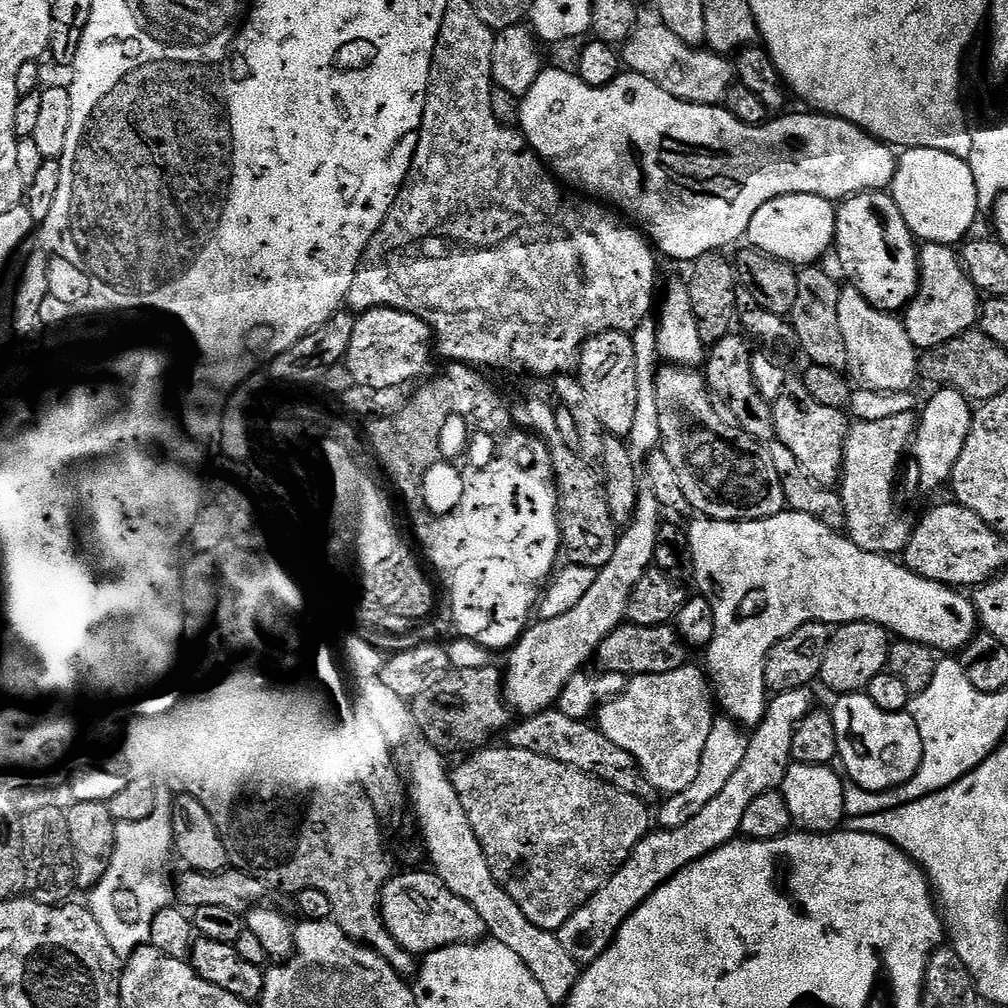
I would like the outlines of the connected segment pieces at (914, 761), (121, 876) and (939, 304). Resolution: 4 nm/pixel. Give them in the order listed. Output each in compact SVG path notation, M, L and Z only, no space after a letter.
M866 694L843 695L830 711L834 718L834 730L838 734L838 760L844 763L848 771L847 779L872 792L886 792L899 788L908 780L915 778L923 760L922 735L919 734L915 720L908 712L887 712L878 706Z
M164 792L155 793L156 809L152 812L152 817L139 825L135 830L128 830L123 834L117 835L116 845L114 846L113 857L110 858L110 866L102 878L102 882L96 884L91 889L87 907L90 909L92 921L99 926L106 942L117 954L117 957L127 958L140 948L145 947L152 939L152 923L156 921L156 915L169 907L170 892L164 889L164 883L168 876L164 873L164 867L174 856L172 847L172 814L173 809L167 808L168 796Z
M925 243L919 249L919 253L920 285L916 297L903 309L902 319L906 334L910 334L914 346L918 350L931 350L977 327L982 307L982 293L968 277L963 259L955 247Z

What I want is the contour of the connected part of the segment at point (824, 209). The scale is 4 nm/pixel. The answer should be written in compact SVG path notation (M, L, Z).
M814 194L779 196L766 202L766 206L762 206L762 210L750 218L747 243L759 252L770 254L793 266L815 265L823 253L833 247L836 210L837 205L833 201L818 198Z

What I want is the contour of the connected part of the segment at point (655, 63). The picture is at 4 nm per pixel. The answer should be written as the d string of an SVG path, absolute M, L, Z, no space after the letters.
M659 22L636 28L623 45L622 60L627 71L650 78L662 86L662 90L674 94L674 98L695 104L719 105L734 83L734 64L731 59L719 52L682 42L682 38L677 38Z

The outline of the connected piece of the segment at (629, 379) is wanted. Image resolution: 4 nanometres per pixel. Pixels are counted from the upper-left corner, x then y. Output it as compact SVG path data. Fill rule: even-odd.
M603 332L590 337L580 350L578 375L608 434L631 437L634 414L638 410L638 366L631 335L626 332Z

